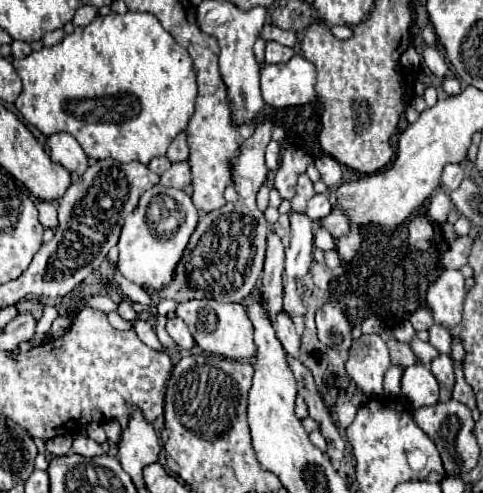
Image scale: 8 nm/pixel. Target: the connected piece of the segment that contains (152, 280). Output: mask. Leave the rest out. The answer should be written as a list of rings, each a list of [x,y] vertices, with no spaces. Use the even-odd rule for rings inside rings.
[[[155,184],[153,188],[143,192],[139,198],[139,206],[125,218],[125,224],[121,228],[121,238],[117,242],[121,256],[119,272],[139,286],[163,288],[173,278],[173,270],[187,246],[189,236],[197,226],[197,216],[199,214],[191,202],[191,196],[183,190]],[[151,202],[157,202],[157,216],[149,214]]]

